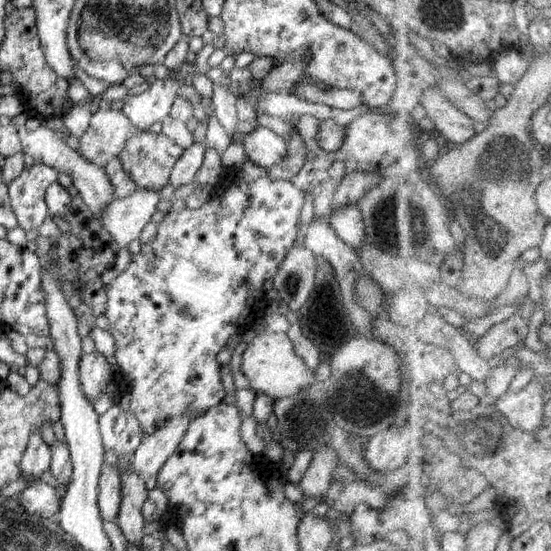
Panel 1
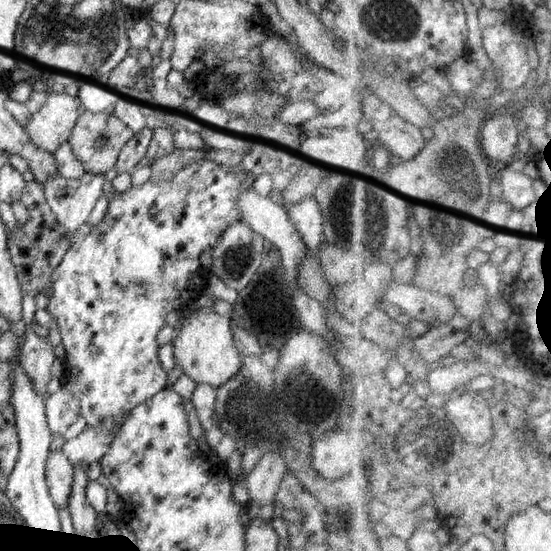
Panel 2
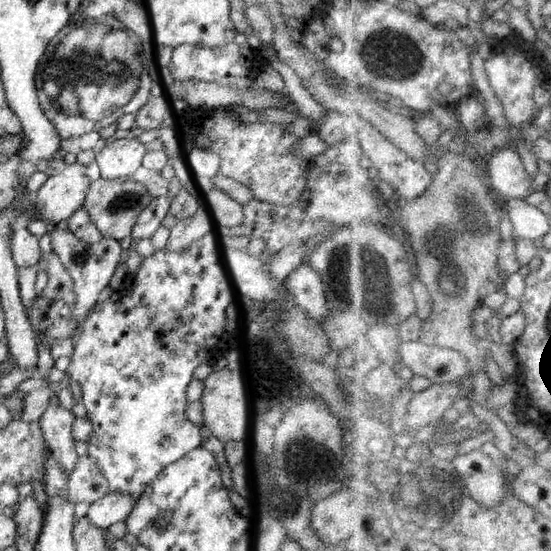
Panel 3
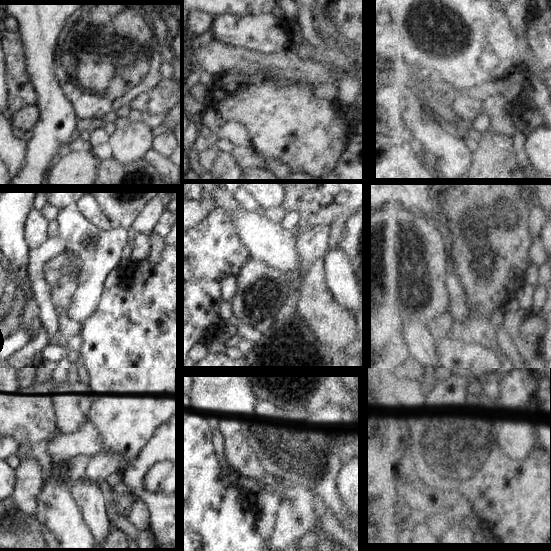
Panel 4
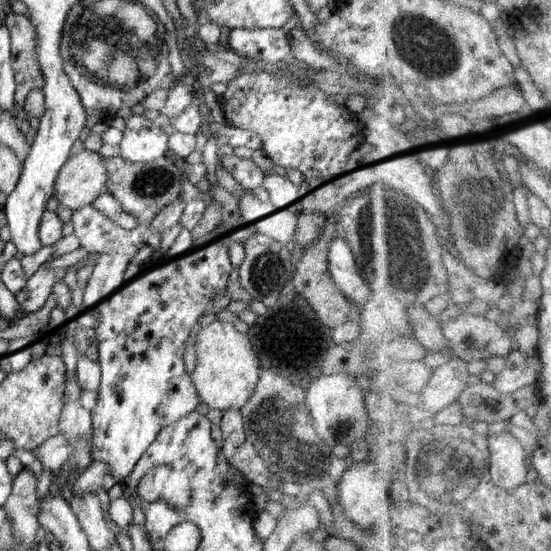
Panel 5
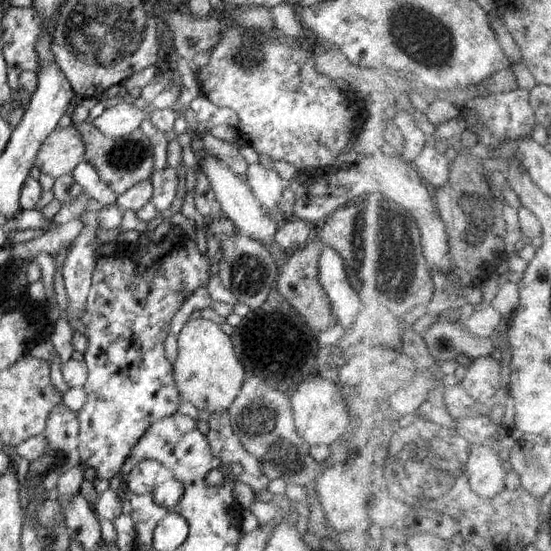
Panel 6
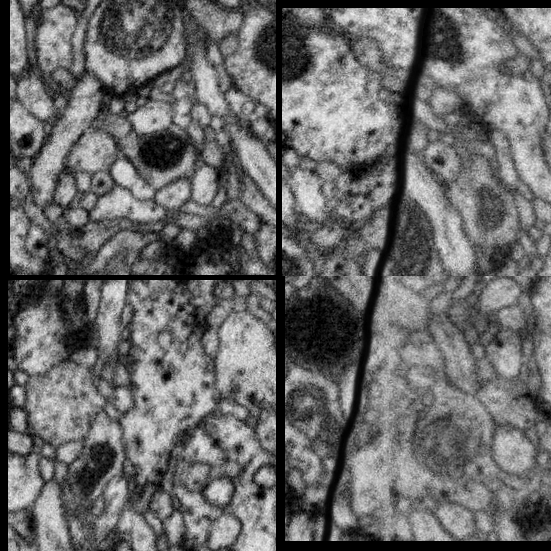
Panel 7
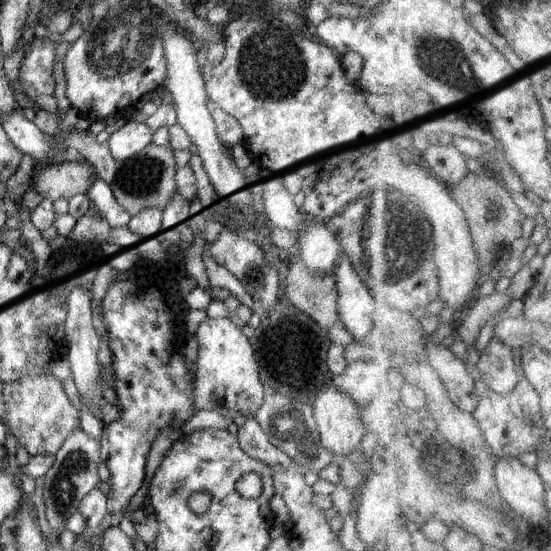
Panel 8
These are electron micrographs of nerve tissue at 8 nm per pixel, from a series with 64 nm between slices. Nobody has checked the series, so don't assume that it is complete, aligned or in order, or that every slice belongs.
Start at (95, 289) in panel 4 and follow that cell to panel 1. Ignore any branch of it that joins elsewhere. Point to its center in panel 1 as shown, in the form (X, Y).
(124, 219)

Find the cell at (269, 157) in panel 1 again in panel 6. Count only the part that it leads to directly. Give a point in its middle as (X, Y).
(268, 186)

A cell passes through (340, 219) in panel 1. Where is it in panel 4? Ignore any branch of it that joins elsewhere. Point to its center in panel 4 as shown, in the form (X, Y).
(341, 279)

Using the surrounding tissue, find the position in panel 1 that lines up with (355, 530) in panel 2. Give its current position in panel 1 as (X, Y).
(413, 523)

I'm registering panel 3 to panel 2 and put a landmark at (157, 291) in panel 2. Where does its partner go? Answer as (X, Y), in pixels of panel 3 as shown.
(183, 351)

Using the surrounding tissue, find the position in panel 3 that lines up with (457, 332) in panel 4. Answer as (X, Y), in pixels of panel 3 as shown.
(429, 337)

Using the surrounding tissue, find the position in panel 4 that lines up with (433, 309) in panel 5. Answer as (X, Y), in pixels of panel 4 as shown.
(435, 334)

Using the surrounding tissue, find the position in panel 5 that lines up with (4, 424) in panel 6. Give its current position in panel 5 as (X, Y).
(20, 427)

